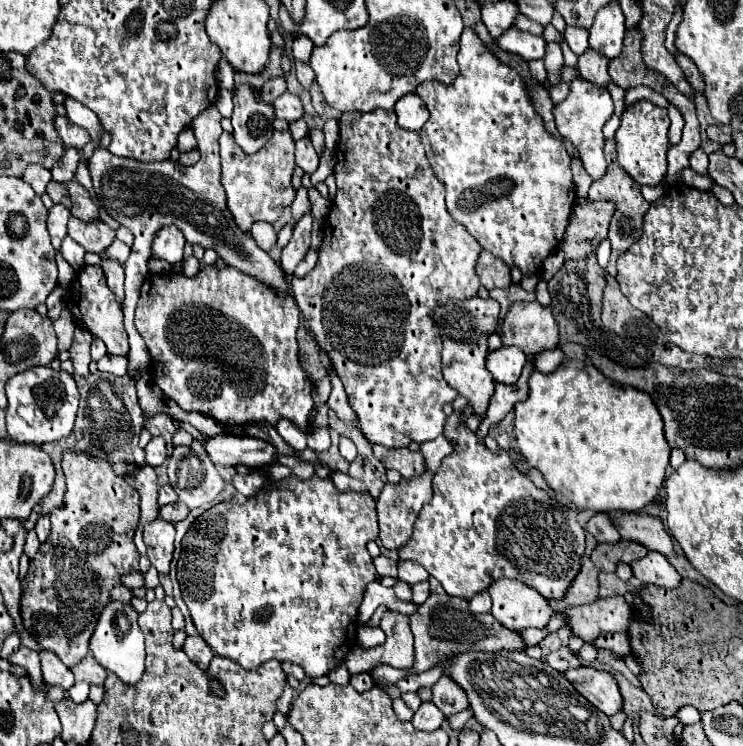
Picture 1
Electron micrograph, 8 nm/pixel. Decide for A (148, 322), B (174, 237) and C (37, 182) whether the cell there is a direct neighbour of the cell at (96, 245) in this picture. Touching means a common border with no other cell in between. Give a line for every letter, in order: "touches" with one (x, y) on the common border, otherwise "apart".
A: apart
B: apart
C: apart

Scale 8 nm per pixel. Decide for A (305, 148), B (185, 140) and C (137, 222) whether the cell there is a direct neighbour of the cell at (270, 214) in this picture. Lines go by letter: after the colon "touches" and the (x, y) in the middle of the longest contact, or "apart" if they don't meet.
A: touches (294, 154)
B: apart
C: touches (223, 189)

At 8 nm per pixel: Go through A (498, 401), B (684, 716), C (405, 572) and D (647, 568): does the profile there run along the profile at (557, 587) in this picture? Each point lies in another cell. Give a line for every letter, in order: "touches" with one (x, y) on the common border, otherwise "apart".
A: touches (478, 436)
B: apart
C: touches (417, 563)
D: apart

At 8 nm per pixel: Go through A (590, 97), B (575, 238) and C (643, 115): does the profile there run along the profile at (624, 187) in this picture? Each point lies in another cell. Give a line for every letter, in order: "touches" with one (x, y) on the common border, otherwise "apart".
A: touches (606, 161)
B: touches (612, 214)
C: touches (623, 167)

